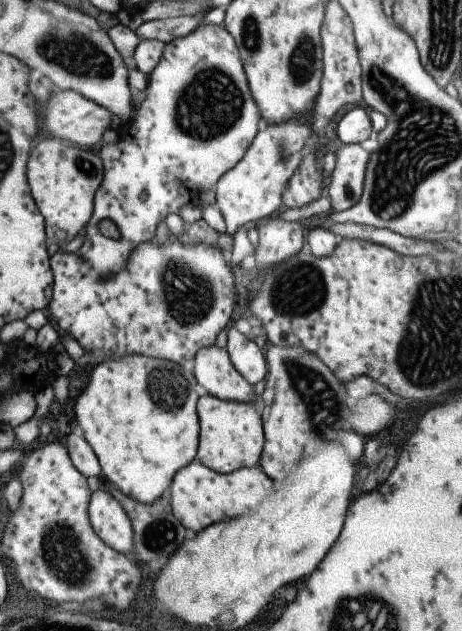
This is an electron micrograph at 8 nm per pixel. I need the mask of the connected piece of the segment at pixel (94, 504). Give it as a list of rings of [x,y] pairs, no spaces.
[[[102,487],[91,492],[87,515],[89,525],[105,545],[126,554],[132,551],[132,527],[120,503]]]

